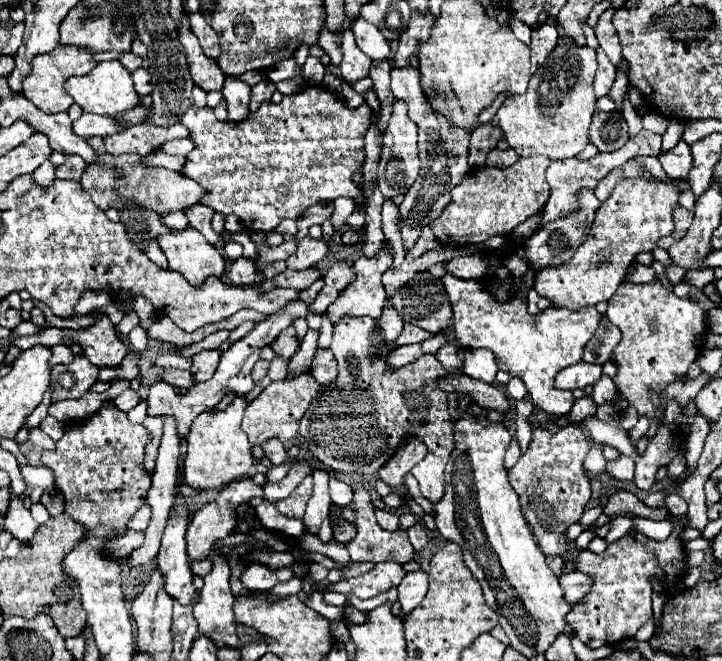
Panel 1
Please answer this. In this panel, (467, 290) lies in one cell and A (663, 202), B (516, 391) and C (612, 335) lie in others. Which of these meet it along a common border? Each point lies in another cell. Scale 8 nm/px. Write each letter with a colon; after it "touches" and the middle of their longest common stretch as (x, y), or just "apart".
A: touches (572, 309)
B: touches (523, 383)
C: touches (590, 337)

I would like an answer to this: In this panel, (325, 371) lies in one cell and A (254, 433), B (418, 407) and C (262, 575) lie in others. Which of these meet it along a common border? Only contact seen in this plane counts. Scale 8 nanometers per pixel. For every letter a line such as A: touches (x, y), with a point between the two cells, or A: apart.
A: touches (315, 379)
B: touches (337, 367)
C: apart

